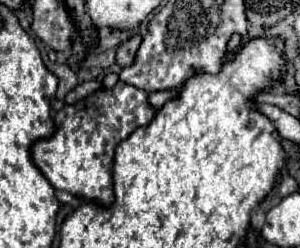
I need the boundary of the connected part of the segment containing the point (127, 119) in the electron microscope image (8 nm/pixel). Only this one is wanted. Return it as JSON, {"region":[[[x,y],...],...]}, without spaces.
{"region":[[[117,83],[111,89],[91,93],[79,103],[65,105],[57,111],[53,117],[57,125],[55,135],[37,141],[31,149],[31,157],[55,189],[67,191],[85,201],[95,201],[103,207],[111,207],[111,167],[115,147],[135,129],[149,125],[155,115],[157,109],[149,103],[147,91],[127,83]]]}

